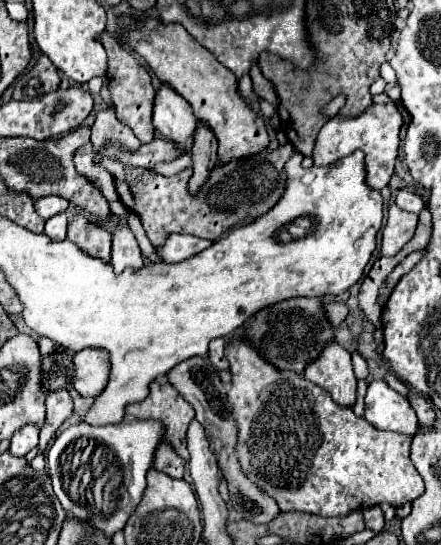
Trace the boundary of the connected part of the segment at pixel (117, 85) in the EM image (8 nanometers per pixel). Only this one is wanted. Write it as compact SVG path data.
M104 31L100 35L100 43L104 45L104 49L108 53L108 89L112 93L116 117L134 131L134 135L140 139L140 143L150 143L154 139L154 125L150 119L150 111L152 111L154 95L156 95L150 73L136 61L132 51L128 51L122 45L120 37L112 35L110 31Z

